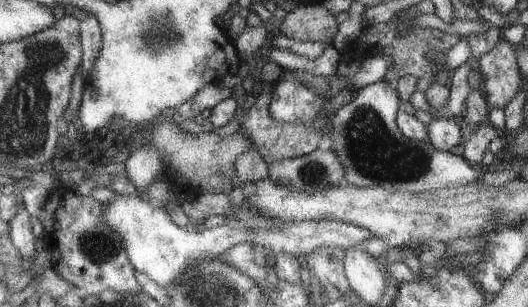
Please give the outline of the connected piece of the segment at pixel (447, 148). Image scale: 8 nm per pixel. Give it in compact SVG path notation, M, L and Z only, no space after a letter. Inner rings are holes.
M433 118L427 125L427 142L443 152L457 151L461 144L460 127L458 119Z

